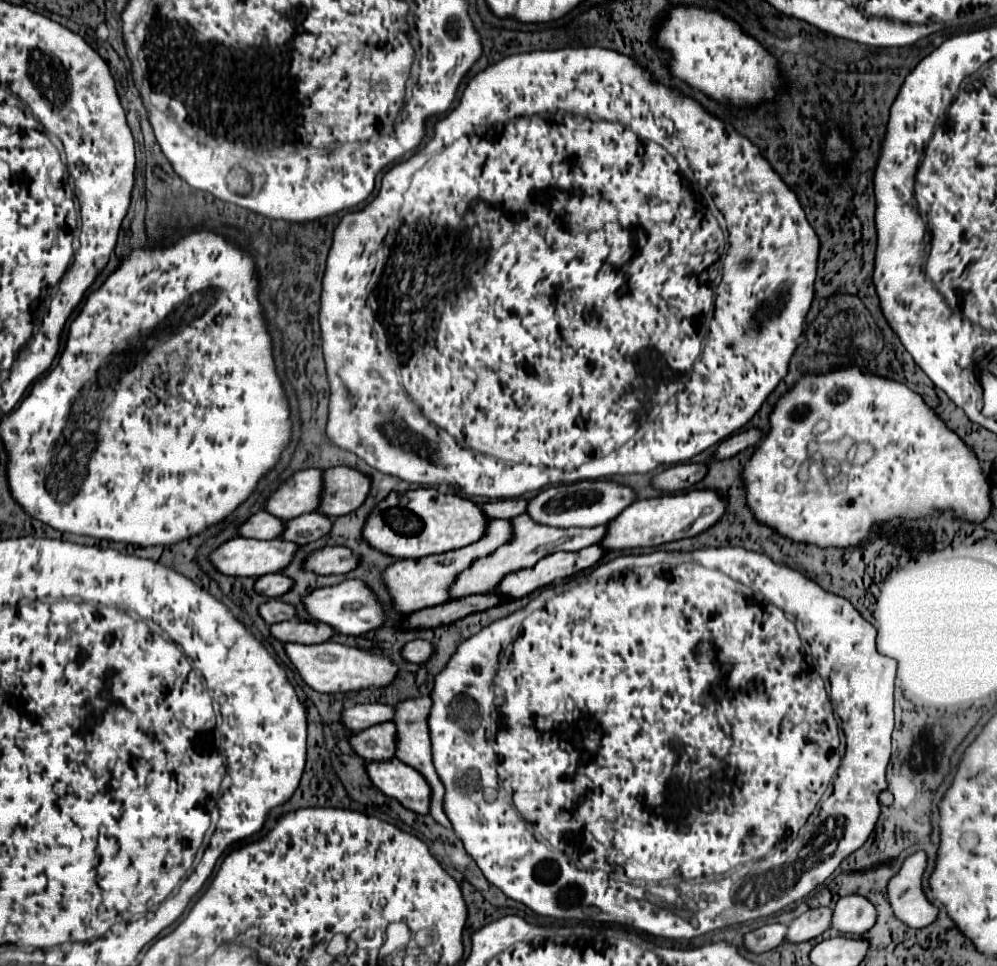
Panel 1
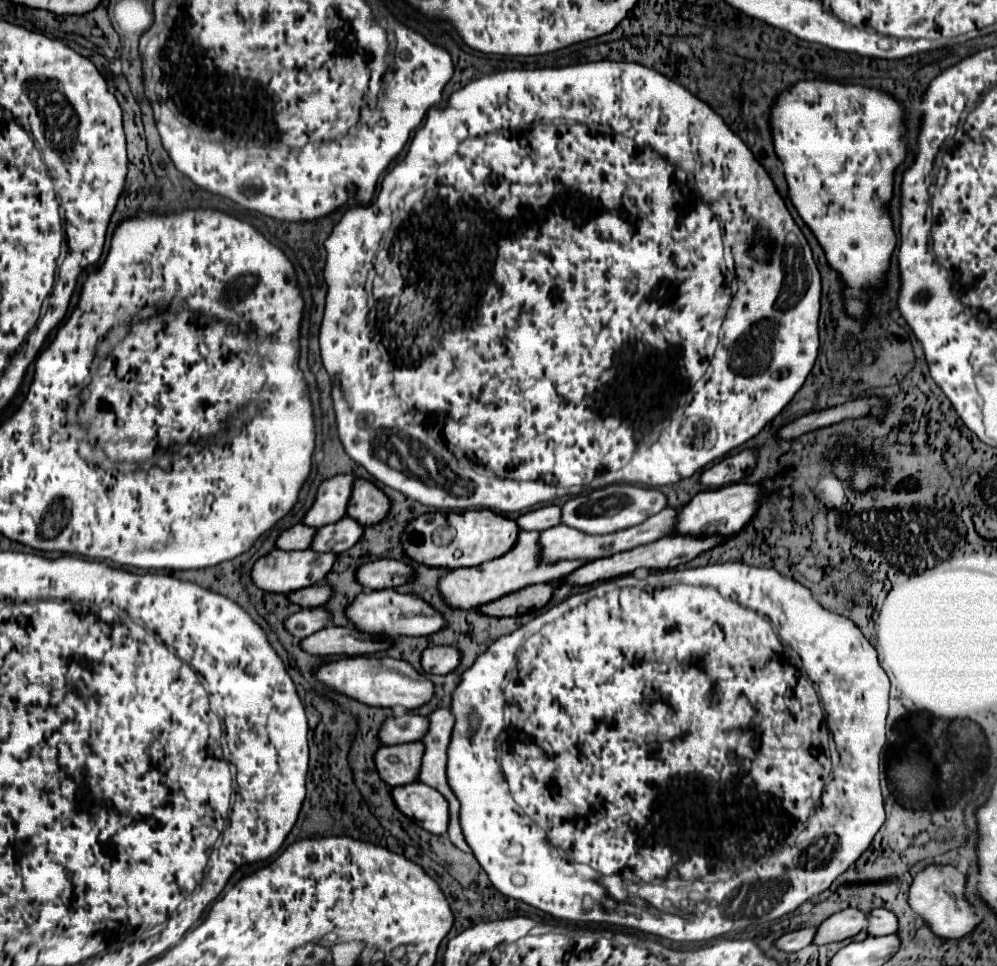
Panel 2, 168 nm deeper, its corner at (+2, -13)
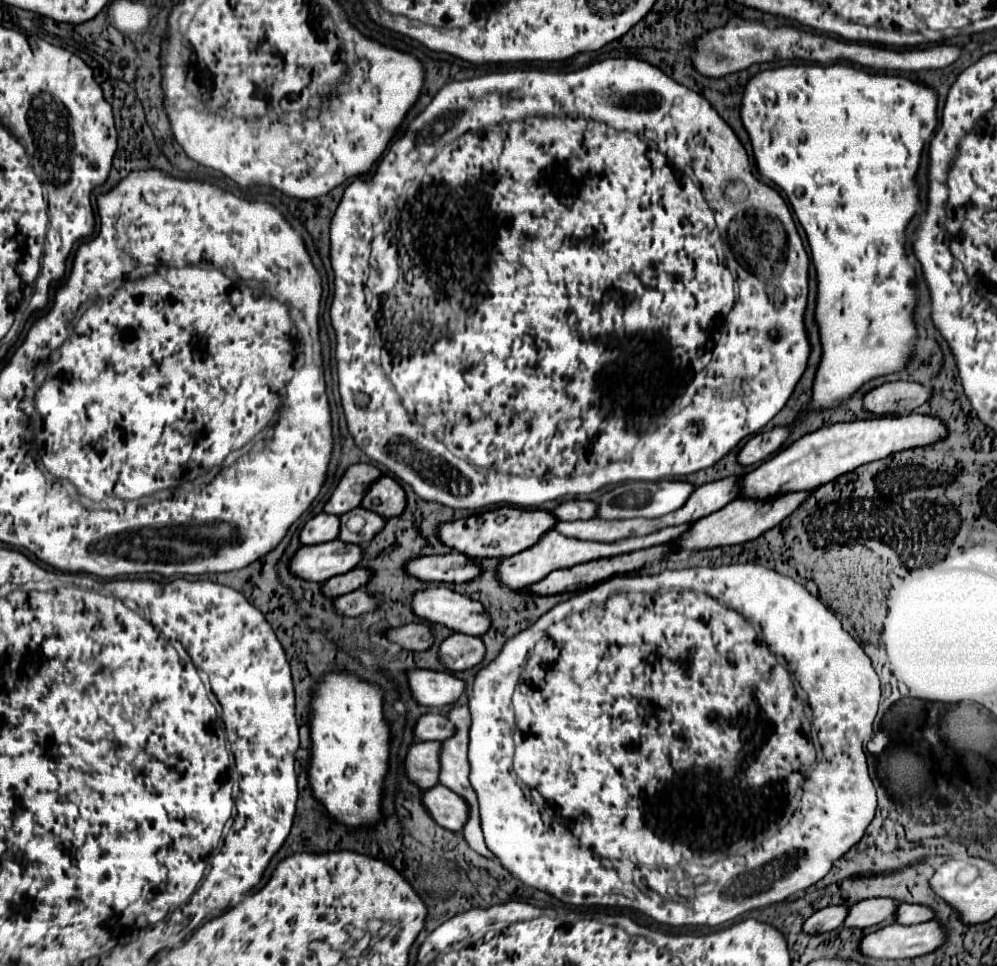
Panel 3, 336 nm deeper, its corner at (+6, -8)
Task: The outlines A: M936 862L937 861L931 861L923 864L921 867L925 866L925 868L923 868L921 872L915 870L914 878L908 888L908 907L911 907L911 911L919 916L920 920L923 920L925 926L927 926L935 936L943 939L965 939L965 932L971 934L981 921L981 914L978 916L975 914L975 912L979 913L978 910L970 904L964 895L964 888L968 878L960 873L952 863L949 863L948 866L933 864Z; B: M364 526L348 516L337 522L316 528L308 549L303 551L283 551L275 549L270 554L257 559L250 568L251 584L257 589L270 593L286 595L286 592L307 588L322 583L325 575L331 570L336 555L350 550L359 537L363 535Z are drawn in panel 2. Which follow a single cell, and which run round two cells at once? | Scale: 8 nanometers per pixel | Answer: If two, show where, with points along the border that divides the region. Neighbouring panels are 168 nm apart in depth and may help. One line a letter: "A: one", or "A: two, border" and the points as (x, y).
A: one
B: two, border (308, 549), (319, 552), (331, 551), (335, 555)

